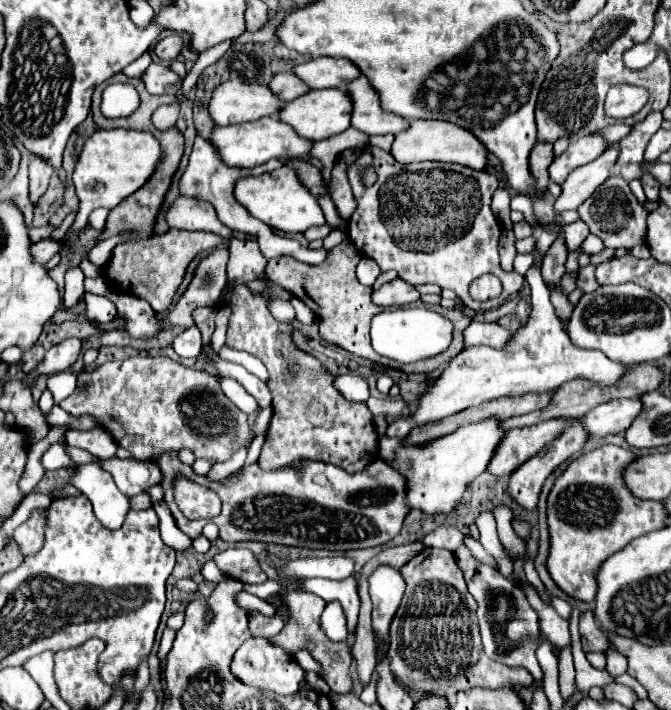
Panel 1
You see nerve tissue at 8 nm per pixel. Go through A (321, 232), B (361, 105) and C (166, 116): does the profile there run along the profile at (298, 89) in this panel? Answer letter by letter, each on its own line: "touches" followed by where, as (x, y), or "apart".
A: apart
B: apart
C: apart

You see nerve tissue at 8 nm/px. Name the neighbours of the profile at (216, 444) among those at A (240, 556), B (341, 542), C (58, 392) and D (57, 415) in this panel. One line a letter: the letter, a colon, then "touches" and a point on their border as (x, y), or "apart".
A: apart
B: touches (165, 452)
C: touches (70, 393)
D: touches (66, 412)

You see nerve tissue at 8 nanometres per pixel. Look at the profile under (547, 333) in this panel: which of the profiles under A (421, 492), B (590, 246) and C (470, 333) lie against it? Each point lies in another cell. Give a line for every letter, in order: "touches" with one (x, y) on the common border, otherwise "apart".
A: touches (392, 437)
B: apart
C: touches (490, 345)

